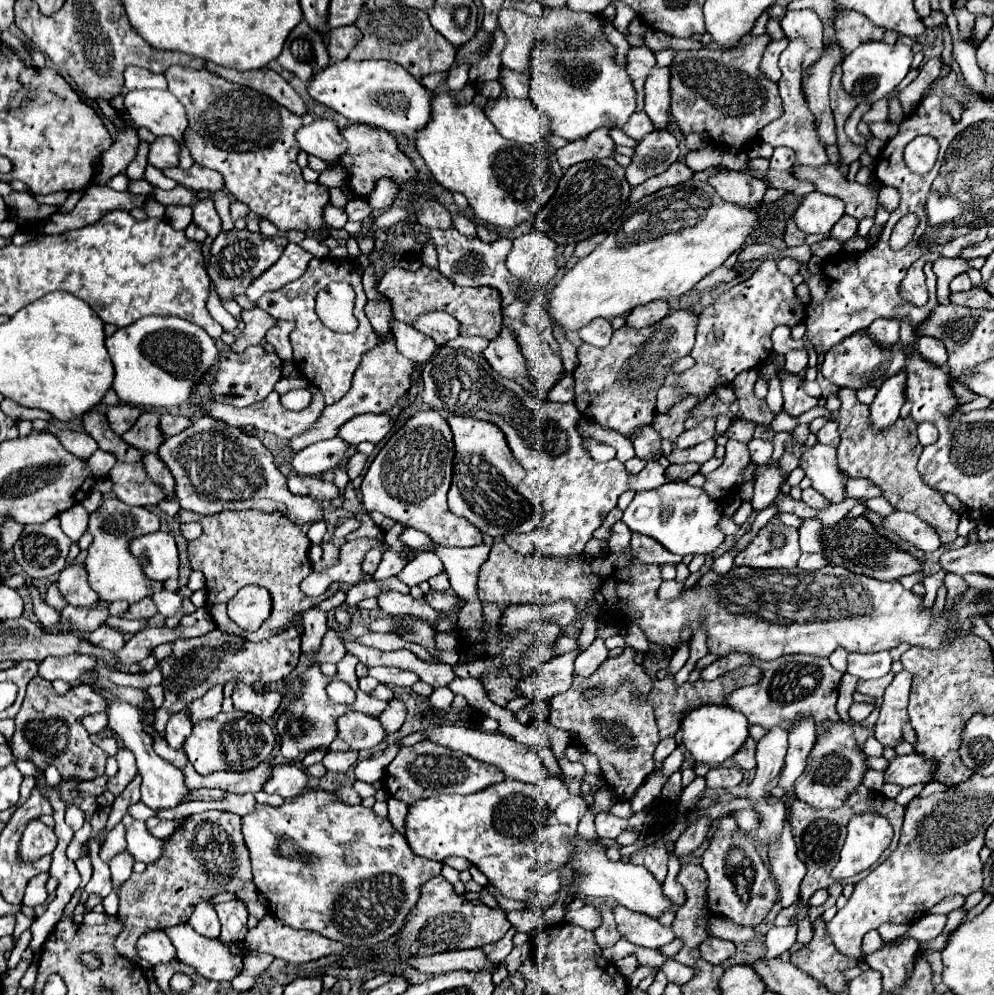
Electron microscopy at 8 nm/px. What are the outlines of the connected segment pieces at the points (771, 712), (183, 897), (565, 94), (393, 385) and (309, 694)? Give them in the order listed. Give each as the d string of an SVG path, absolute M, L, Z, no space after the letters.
M733 654L733 656L721 658L713 664L709 664L707 668L703 668L701 678L703 680L715 680L721 674L737 670L739 666L745 666L745 664L757 664L765 678L759 684L745 686L745 688L731 692L725 698L725 702L727 702L729 708L743 712L747 716L749 724L759 724L765 730L769 730L773 726L781 726L781 728L789 730L789 726L793 724L793 720L799 714L811 714L815 718L817 730L821 732L819 724L823 720L839 718L839 714L835 710L835 702L837 702L837 694L839 694L841 674L829 664L827 658L781 656L781 660L773 660L773 662L757 662L755 658L751 658L747 654Z
M219 810L187 816L169 836L161 858L147 864L145 872L131 874L131 878L123 882L117 912L117 918L123 922L123 930L115 940L115 950L133 962L139 962L135 942L141 932L147 932L147 928L163 930L165 924L183 924L189 920L189 912L193 912L195 904L227 890L241 892L239 898L245 900L253 916L263 918L267 914L267 902L257 892L251 878L249 850L241 834L241 816Z
M537 44L533 50L533 60L531 60L531 100L535 106L545 112L551 118L551 128L553 134L567 138L569 142L579 140L589 136L591 132L599 128L623 128L623 124L629 120L629 116L635 112L635 90L633 84L625 72L623 66L617 66L615 60L615 46L609 44L609 52L597 44L597 48L585 48L581 50L575 58L565 58L561 52L553 48L545 48L545 44Z
M381 296L379 300L369 300L367 306L365 306L365 314L373 324L375 334L379 336L379 344L363 354L361 364L355 370L351 390L339 402L327 406L325 412L321 414L321 420L309 432L305 432L305 436L299 436L297 440L291 440L293 452L299 452L301 448L305 448L309 444L315 444L315 442L337 436L339 428L347 420L351 420L353 416L359 416L359 414L365 414L365 412L373 412L373 414L389 412L401 398L407 396L409 386L411 386L409 374L411 374L413 362L407 360L397 350L397 344L395 344L395 338L393 338L393 306L391 306L391 300L387 296Z
M347 654L339 664L337 664L337 674L335 676L325 676L321 672L319 666L311 666L305 674L301 674L301 692L299 696L283 710L283 714L279 716L277 720L277 732L281 736L281 752L287 760L295 760L297 756L313 750L313 748L321 748L321 746L329 746L333 742L333 736L335 736L335 720L337 716L341 716L343 712L347 712L347 704L335 704L327 698L325 694L325 686L331 682L331 680L343 680L347 682L355 694L357 694L357 700L353 704L353 710L359 710L359 712L365 712L365 714L371 714L371 716L379 716L389 702L381 702L381 700L375 700L371 698L369 694L361 692L359 686L357 686L357 676L355 676L355 666L357 666L359 658L353 656L353 654Z

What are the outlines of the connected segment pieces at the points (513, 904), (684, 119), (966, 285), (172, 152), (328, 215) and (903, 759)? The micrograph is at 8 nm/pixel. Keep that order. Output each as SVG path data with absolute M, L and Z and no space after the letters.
M490 884L486 887L488 891L496 898L497 902L499 902L499 906L501 906L501 908L505 908L505 910L521 910L521 908L525 908L524 902L516 901L511 898L505 898L505 896L502 896L501 893Z
M767 34L761 36L743 36L737 46L729 50L681 50L675 54L669 72L671 72L671 114L677 120L681 132L703 132L711 140L721 142L725 146L737 146L743 148L749 144L749 140L757 138L757 132L781 116L781 98L777 92L777 84L771 80L765 80L759 72L759 60L761 52L765 50L765 44L771 38Z
M965 272L951 280L951 292L961 292L961 290L969 290L969 288L973 288L973 284Z
M161 136L149 146L147 162L151 162L155 168L161 168L161 170L173 168L173 166L179 166L179 152L181 152L181 144L175 138Z
M327 204L327 208L325 208L325 222L331 228L343 228L349 222L349 216L347 216L345 208L335 208L335 206Z
M909 754L909 756L897 756L893 762L889 762L889 768L885 770L885 782L895 782L899 786L911 786L911 784L927 784L935 780L937 762L927 760L921 754Z

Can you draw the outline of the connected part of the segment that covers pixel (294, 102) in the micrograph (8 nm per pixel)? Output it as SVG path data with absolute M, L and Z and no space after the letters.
M207 62L205 68L213 74L219 74L225 80L231 82L239 82L247 88L253 88L269 98L273 98L277 104L289 108L295 114L303 114L307 112L305 102L301 100L301 96L287 84L287 80L283 76L279 76L275 70L269 68L261 68L261 70L249 70L249 72L237 72L237 70L229 70L229 68L221 68L215 66L213 62Z

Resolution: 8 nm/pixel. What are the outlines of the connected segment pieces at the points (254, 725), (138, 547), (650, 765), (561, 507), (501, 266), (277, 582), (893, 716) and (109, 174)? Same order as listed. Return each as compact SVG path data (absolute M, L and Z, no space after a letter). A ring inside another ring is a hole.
M233 710L227 714L219 712L215 718L203 720L201 724L193 726L193 732L183 746L189 762L203 776L219 770L233 770L233 772L251 770L261 762L265 762L273 748L275 748L275 734L269 728L269 724L241 710Z
M153 532L141 538L135 538L129 544L133 556L147 556L149 564L145 568L151 580L177 580L179 578L179 554L171 534L167 532Z
M625 648L621 656L607 658L589 678L575 676L571 688L565 694L553 696L553 700L549 700L549 722L569 732L573 740L579 740L587 752L597 756L607 784L621 802L631 802L635 790L655 770L653 752L661 740L653 708L645 702L635 702L629 694L629 684L633 684L639 694L647 694L653 688L651 678L633 658L633 648ZM589 686L603 686L605 694L585 700L583 692Z
M441 346L431 362L427 362L423 368L421 398L437 412L491 422L505 434L513 456L527 470L527 486L543 502L543 522L539 528L529 534L505 536L505 542L519 554L577 556L591 540L593 530L597 530L603 518L617 506L617 498L625 490L653 490L669 482L659 462L649 462L635 476L627 474L619 460L605 464L595 462L581 446L581 438L575 428L581 416L577 414L573 402L547 402L539 408L539 402L517 382L497 376L497 372L489 368L483 354Z
M413 224L411 232L413 234L421 232L421 234L433 238L433 242L437 246L437 252L439 252L439 270L441 270L443 276L447 276L455 284L497 288L501 298L503 298L503 306L517 298L517 278L505 266L507 256L509 256L511 246L513 246L509 238L501 238L497 242L487 244L487 242L481 242L479 238L467 238L467 236L459 234L455 228L451 228L451 230L427 230L421 224Z
M181 510L179 520L181 524L201 522L203 526L203 534L189 542L189 560L193 570L201 570L207 578L207 586L205 586L207 610L213 616L217 628L223 632L239 634L251 642L259 642L275 632L285 630L297 612L313 608L317 602L333 596L340 590L340 584L334 582L317 600L305 596L299 590L299 582L311 572L311 562L307 554L311 548L311 540L307 538L311 522L295 524L289 518L281 516L281 512L261 512L261 510L243 510L243 512L225 510L203 518L199 518L189 510ZM247 584L261 584L263 588L269 590L273 600L270 617L255 634L247 634L227 616L229 598L235 596L237 588L243 588Z
M911 672L895 674L893 682L883 694L881 714L875 724L875 738L889 748L895 748L903 742L903 726L909 722L907 716L907 698L911 688Z
M127 128L127 132L119 132L117 142L101 158L103 172L99 172L95 176L95 182L97 184L107 184L113 176L125 174L127 166L135 160L137 150L139 150L139 136L137 136L137 132L133 128Z

